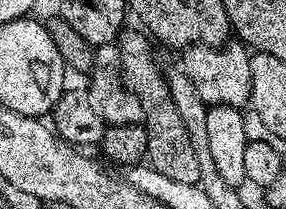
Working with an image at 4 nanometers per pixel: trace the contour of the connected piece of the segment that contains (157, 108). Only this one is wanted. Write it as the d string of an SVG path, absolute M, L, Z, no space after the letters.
M123 29L116 45L120 52L124 84L134 93L136 100L140 100L146 113L144 125L148 132L146 145L148 165L179 184L196 186L200 180L200 164L196 160L192 140L188 140L188 128L184 128L180 112L176 112L176 104L172 104L167 75L165 73L162 75L162 70L154 59L154 50L150 47L151 39L141 29L138 29L139 31L130 29Z

